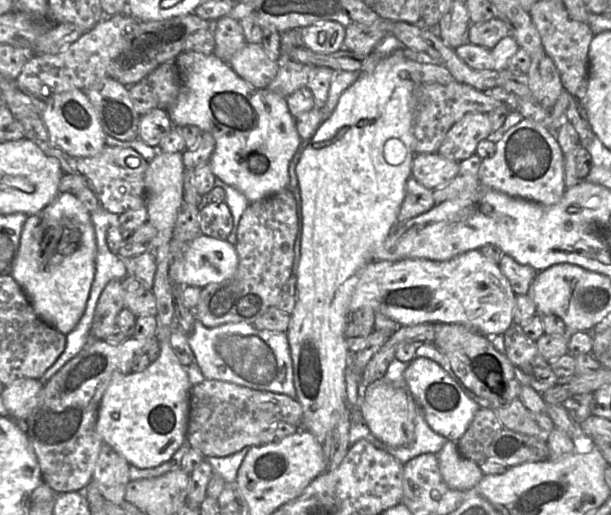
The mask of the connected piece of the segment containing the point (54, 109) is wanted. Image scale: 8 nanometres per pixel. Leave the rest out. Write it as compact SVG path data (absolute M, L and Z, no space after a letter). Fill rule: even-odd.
M75 89L55 95L46 102L41 118L47 130L50 143L73 158L95 156L106 146L106 133L84 91Z

